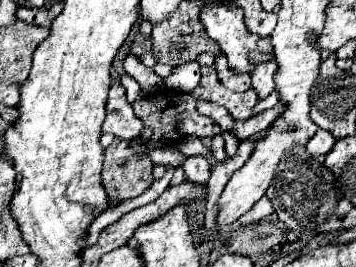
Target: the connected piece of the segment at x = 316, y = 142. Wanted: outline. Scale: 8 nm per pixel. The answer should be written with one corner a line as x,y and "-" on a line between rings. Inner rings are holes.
318,129
316,135
308,141
306,149
308,149
308,153
310,153
316,161
324,161
324,157
326,157
328,151
334,147
334,143
336,143
336,139
334,139
332,135
328,135
328,131

